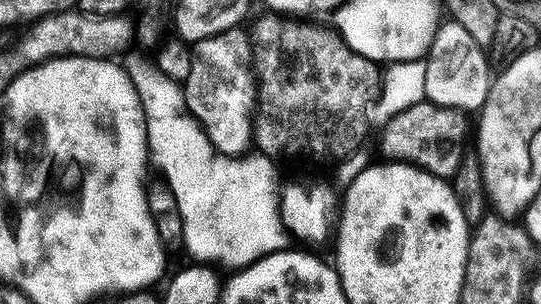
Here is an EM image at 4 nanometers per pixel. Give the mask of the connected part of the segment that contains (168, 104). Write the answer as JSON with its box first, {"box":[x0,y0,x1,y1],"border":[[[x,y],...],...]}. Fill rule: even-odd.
{"box":[122,51,290,270],"border":[[[129,51],[123,57],[125,60],[122,60],[122,67],[128,73],[130,82],[138,94],[140,105],[144,107],[148,155],[151,163],[156,163],[161,174],[168,179],[166,187],[182,214],[184,248],[193,256],[191,259],[209,266],[218,266],[218,263],[222,262],[228,270],[239,270],[253,264],[255,260],[269,256],[272,252],[285,251],[289,247],[290,236],[280,218],[276,168],[272,165],[275,163],[263,154],[248,154],[243,158],[214,154],[204,129],[182,111],[181,85],[166,78],[155,63],[150,62],[149,57],[148,60],[144,57],[147,55],[143,51],[135,51]]]}

